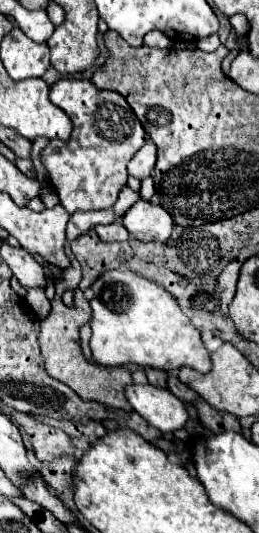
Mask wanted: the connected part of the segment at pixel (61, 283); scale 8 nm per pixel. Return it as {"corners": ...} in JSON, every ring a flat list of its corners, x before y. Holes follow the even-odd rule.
{"corners":[[70,244,65,245,65,253,70,259,71,266,65,270,55,281,55,300,51,302,51,314,49,318,45,318,45,322,41,322,41,332,39,332,39,344,41,344,41,352,45,358,45,370,49,376,53,376,55,380,67,384,71,390,77,390,77,394,83,400,95,400,101,402,105,406,115,406,121,410,131,412,131,404,125,398,125,388,129,384,133,384,131,372,125,368,103,368,97,364,91,364,83,352,81,352,81,344,79,344,79,328,89,322,89,302,83,298,83,292,79,288,82,278,82,271,79,262,73,256],[72,290,75,292,75,306,69,308,65,306,61,300,63,292],[113,392,115,392,115,400,113,400]]}

